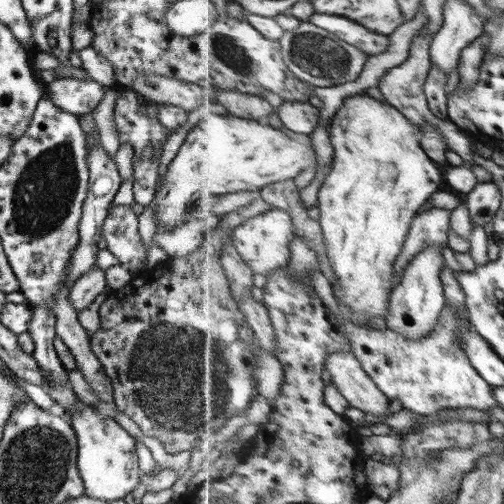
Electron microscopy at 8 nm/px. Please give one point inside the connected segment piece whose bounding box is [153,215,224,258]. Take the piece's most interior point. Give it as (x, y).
(186, 238)

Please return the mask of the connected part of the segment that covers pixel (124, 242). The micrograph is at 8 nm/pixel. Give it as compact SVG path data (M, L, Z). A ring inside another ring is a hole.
M114 205L104 219L101 233L107 249L128 270L146 269L147 248L138 233L138 216L130 205Z

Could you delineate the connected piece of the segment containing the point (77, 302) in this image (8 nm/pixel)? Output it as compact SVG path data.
M95 267L90 272L83 274L69 288L69 301L77 312L88 308L98 294L107 288L105 270Z

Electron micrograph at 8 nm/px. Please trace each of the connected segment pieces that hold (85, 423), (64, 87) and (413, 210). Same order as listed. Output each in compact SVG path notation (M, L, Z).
M78 403L71 415L65 418L74 429L77 440L77 467L85 486L85 494L95 499L120 500L128 496L143 475L139 467L135 438L109 416L104 416L96 407Z
M90 76L85 80L56 79L46 85L45 91L50 95L54 107L76 116L91 113L105 95L104 85Z
M366 93L346 98L334 120L335 162L319 192L316 213L336 271L335 294L366 326L375 316L388 320L397 287L396 264L420 208L442 190L444 174L423 147L422 134L398 106Z

